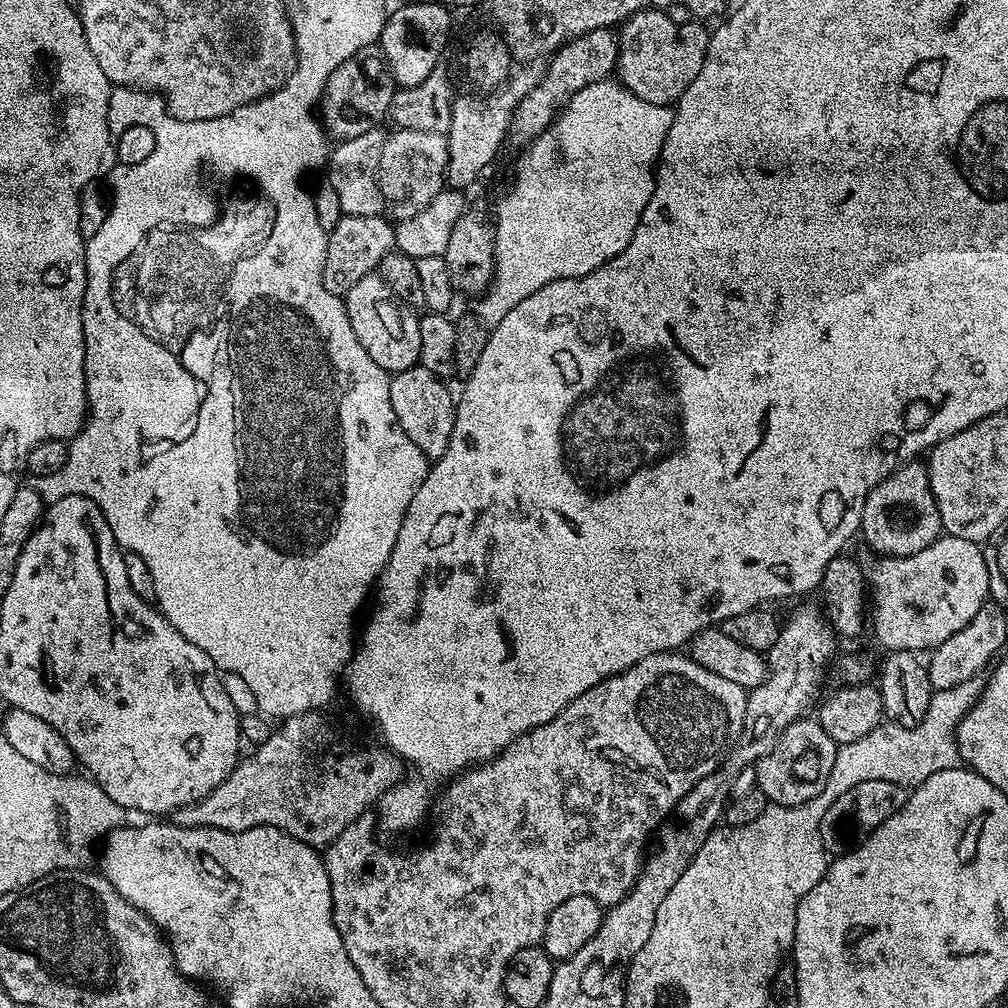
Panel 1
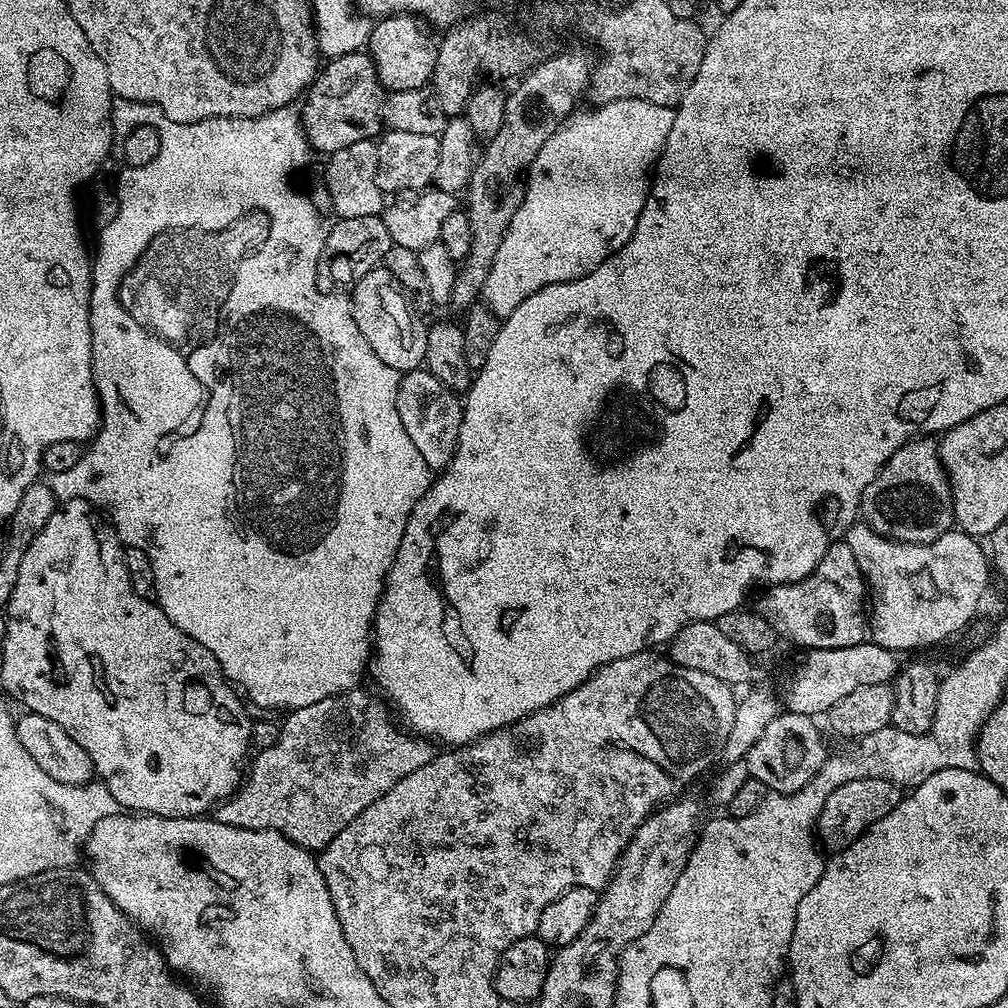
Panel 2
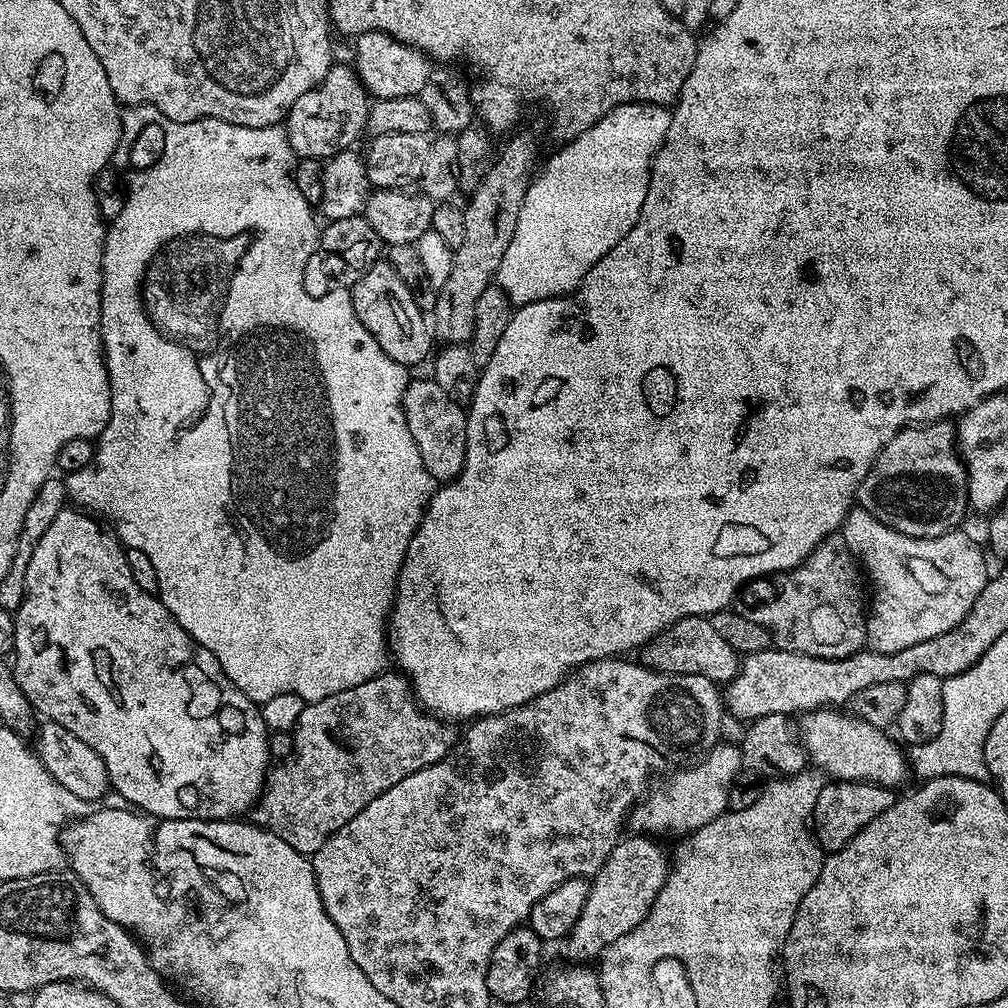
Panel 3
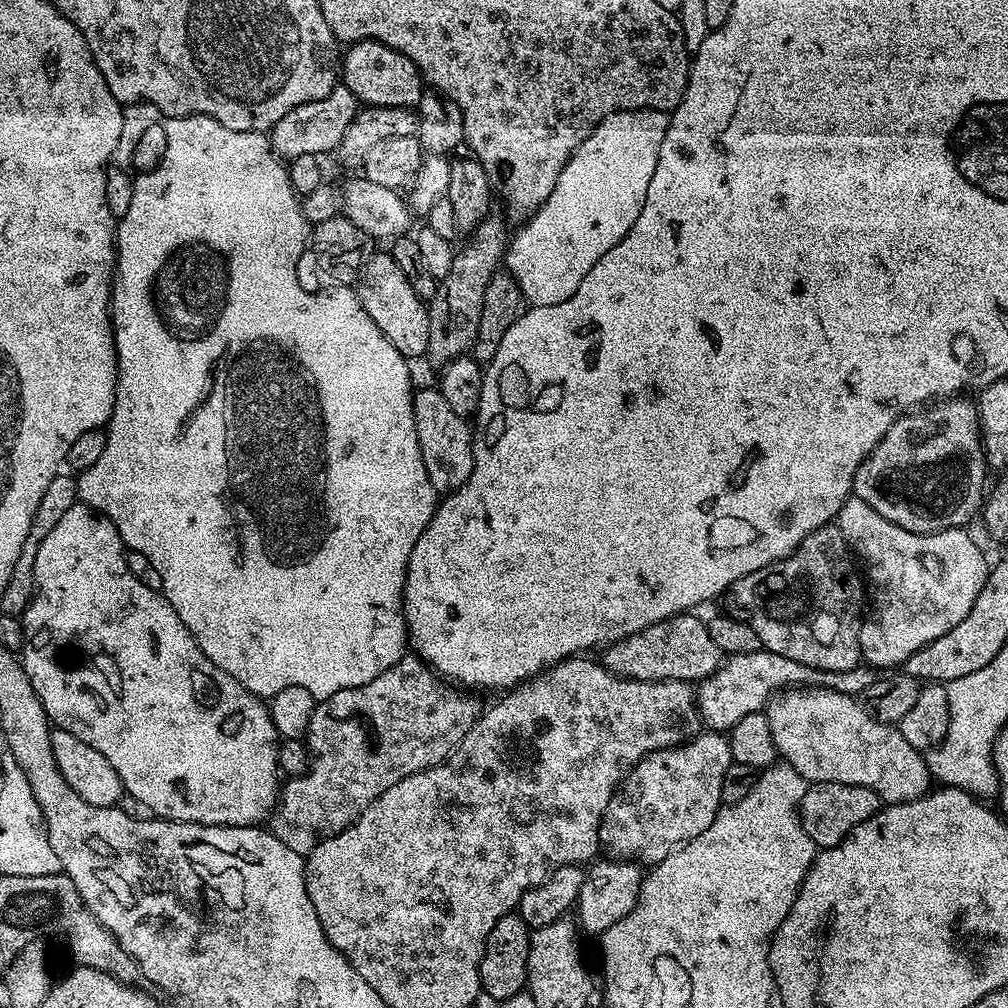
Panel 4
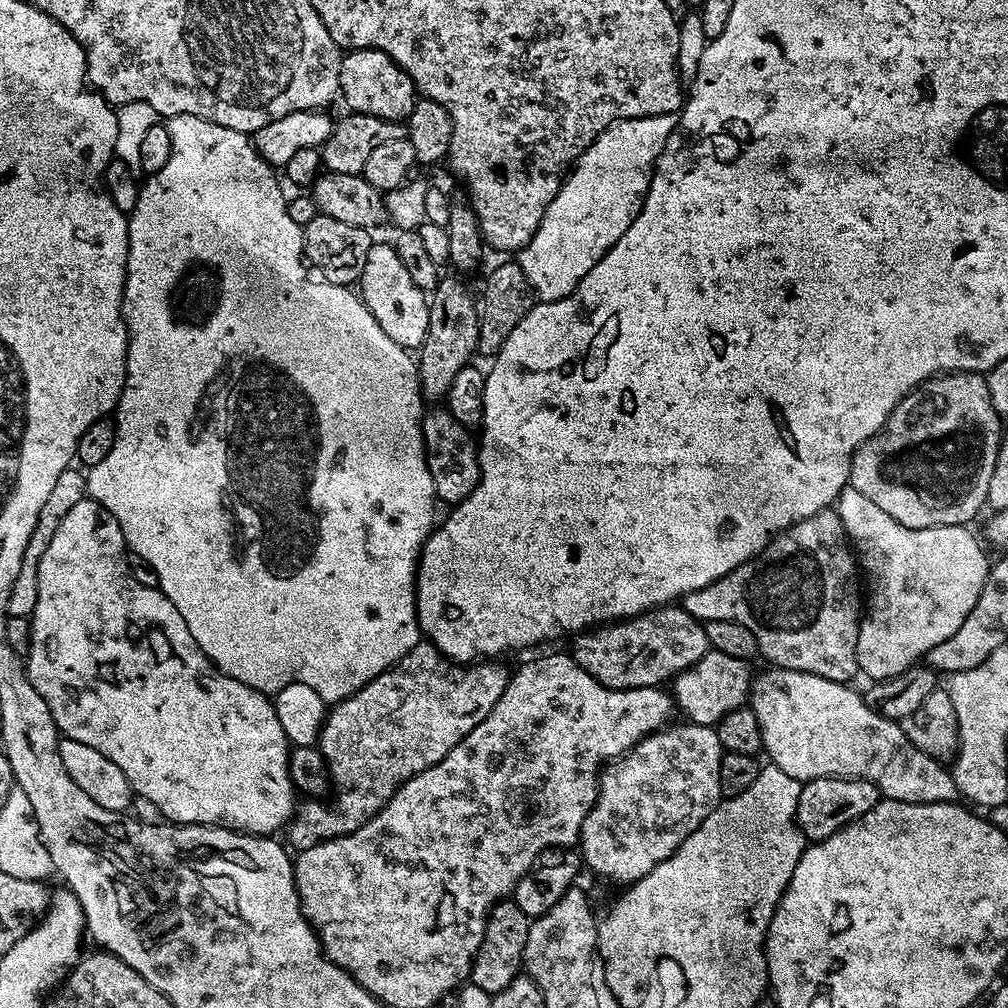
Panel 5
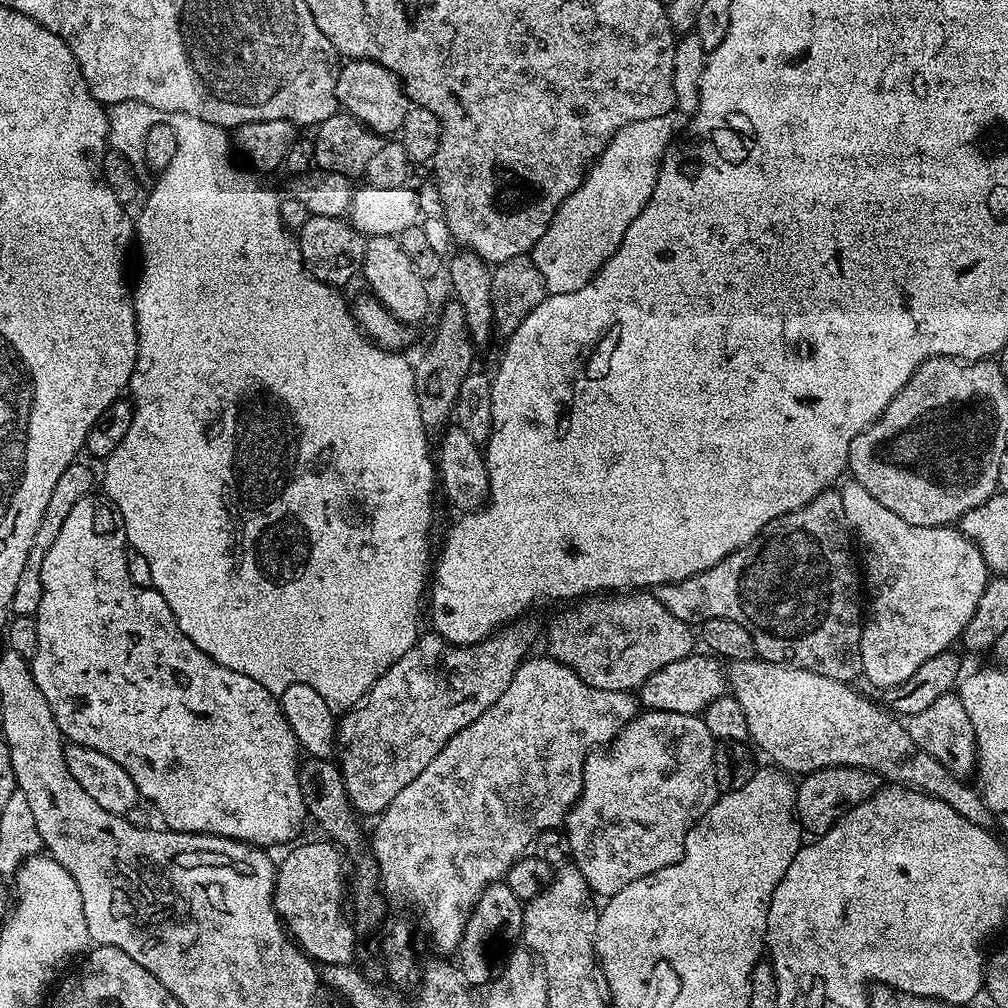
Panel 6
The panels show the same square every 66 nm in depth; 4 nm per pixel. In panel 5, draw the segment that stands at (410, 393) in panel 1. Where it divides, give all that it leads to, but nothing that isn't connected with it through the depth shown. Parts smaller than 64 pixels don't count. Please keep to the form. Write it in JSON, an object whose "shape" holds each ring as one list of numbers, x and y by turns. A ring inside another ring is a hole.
{"shape":[[440,408,440,410,429,409,425,413,423,420,421,420,421,424,423,426,424,457,426,458,426,466,434,478,436,499,443,503,445,500,448,506,461,504,461,502,480,485,480,453,478,451,477,441,473,438,471,431,464,428,462,424,444,408]]}

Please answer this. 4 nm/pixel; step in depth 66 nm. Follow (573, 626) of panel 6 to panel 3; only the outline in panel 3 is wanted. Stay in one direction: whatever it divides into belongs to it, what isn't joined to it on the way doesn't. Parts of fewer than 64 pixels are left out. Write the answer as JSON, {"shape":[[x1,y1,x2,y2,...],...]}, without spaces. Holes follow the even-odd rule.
{"shape":[[687,616,674,622,643,645,638,656,647,668,655,672,698,674,710,678,717,686,727,684,736,676,742,659,741,653,736,652,722,634,715,632,711,619,702,616]]}

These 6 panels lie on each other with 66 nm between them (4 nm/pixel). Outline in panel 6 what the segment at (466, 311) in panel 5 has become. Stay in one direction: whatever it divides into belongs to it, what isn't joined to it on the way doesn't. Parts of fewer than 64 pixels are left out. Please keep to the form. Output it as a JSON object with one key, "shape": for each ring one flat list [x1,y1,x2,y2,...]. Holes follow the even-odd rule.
{"shape":[[449,302,436,320,436,333,433,334,428,349,421,354,420,361,417,359,414,364,418,414,422,414,422,426,427,428,429,433,436,434,449,427,454,402,458,402,458,386,462,386,462,381,474,370,472,354,474,347,462,306]]}

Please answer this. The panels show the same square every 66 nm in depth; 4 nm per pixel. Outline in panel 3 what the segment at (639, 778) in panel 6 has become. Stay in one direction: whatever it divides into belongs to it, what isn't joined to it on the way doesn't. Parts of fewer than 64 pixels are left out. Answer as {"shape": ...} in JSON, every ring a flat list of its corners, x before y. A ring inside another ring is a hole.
{"shape":[[717,742,695,762,677,767,673,771,676,773,669,780,662,781,652,793,649,791,642,802,637,803,628,813,627,827,633,833,653,838,683,837,714,822,714,818,727,812,730,786,742,771,742,761,739,747,735,743,724,743]]}

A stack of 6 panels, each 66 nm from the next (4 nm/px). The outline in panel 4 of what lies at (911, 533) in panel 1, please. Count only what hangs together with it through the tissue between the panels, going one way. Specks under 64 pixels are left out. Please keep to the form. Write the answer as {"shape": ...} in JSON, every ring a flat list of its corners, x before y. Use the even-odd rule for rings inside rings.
{"shape":[[940,398,927,406,917,407,897,420,874,446,852,479,852,491,862,502,874,506,882,518,911,532,941,532,947,528,967,525,972,515,979,513,986,496,984,472,986,457,982,451,980,409,964,398]]}

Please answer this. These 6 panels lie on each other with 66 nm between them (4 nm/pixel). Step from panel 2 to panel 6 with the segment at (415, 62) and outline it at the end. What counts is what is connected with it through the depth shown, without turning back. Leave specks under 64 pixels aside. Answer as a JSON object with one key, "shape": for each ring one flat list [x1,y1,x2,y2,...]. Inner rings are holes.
{"shape":[[348,60,338,74,336,83,336,102,343,111,349,112,358,122,362,122,378,135,388,138,399,133,402,122,410,107,408,95,404,92,404,83,386,66,369,60]]}

